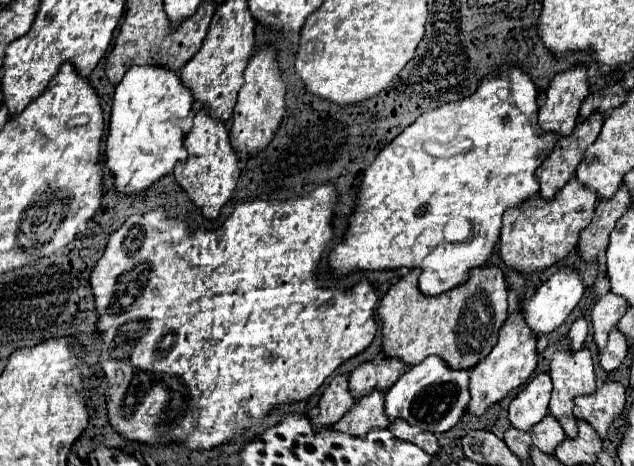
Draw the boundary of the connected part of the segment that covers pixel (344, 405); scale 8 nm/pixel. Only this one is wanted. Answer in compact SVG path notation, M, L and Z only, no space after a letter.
M347 374L335 376L331 380L331 384L325 388L325 392L323 392L323 396L319 400L319 414L311 418L315 428L335 424L355 404L355 398L353 398L353 394L349 390L347 380L349 380Z

